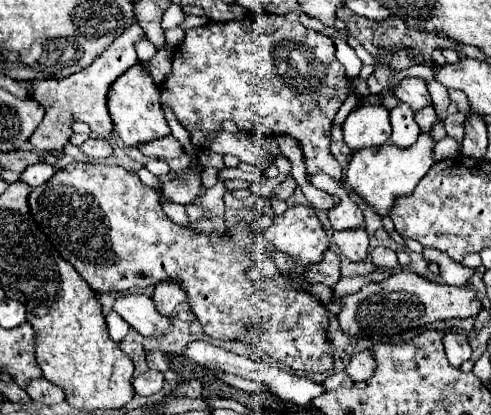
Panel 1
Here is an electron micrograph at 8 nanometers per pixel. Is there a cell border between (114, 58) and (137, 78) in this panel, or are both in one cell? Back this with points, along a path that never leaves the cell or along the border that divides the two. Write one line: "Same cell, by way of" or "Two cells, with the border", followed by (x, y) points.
Two cells, with the border (108, 105), (108, 94), (111, 91), (112, 84), (116, 83), (120, 76), (123, 76), (129, 69), (132, 69), (140, 62)

